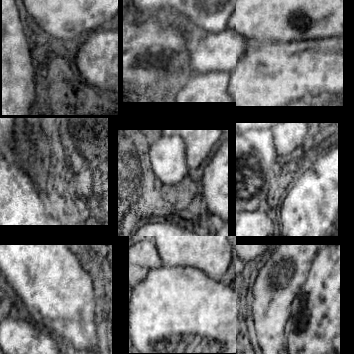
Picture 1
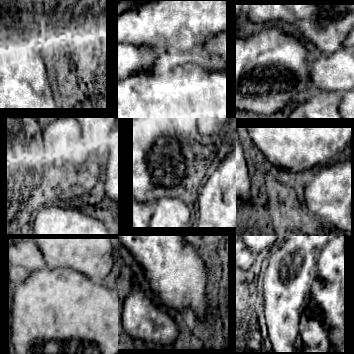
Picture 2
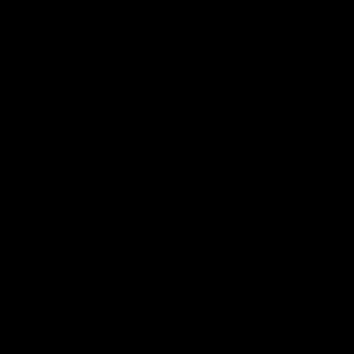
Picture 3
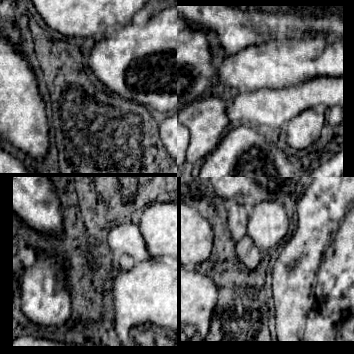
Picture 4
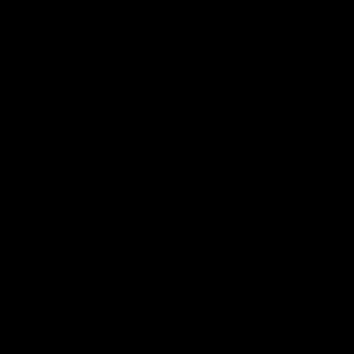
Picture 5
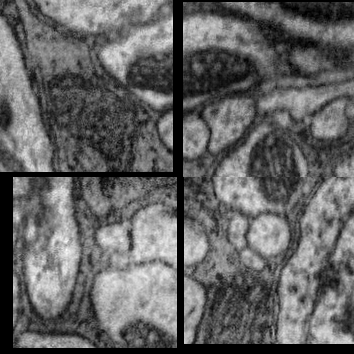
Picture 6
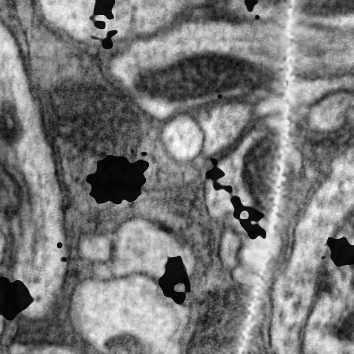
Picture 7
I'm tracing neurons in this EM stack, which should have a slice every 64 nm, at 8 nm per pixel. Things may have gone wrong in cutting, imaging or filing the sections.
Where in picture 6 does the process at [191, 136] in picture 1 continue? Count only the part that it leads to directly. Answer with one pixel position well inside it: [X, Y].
[230, 118]

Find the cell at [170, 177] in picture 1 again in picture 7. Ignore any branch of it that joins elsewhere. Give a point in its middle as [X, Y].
[183, 134]

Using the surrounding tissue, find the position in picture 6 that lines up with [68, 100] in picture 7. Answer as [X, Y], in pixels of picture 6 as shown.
[65, 89]

